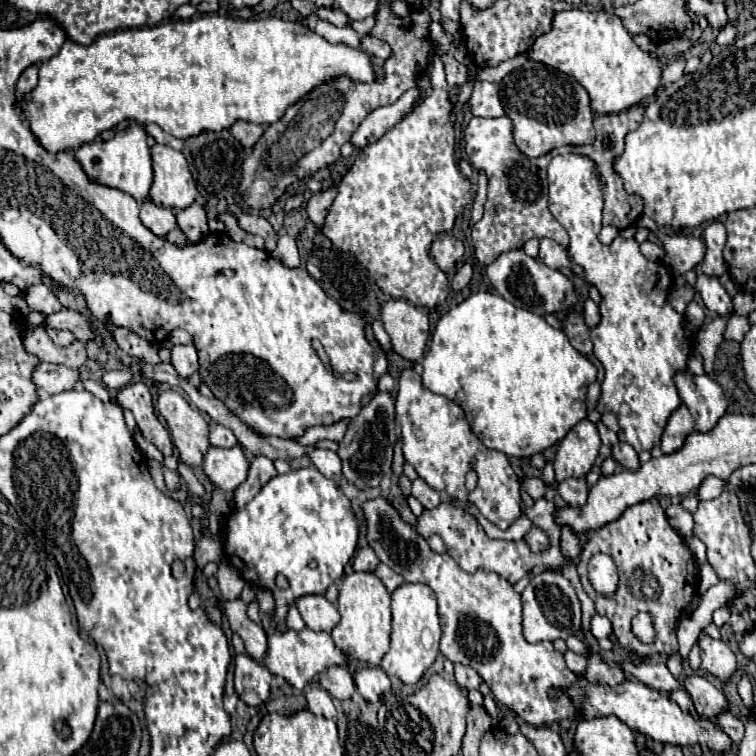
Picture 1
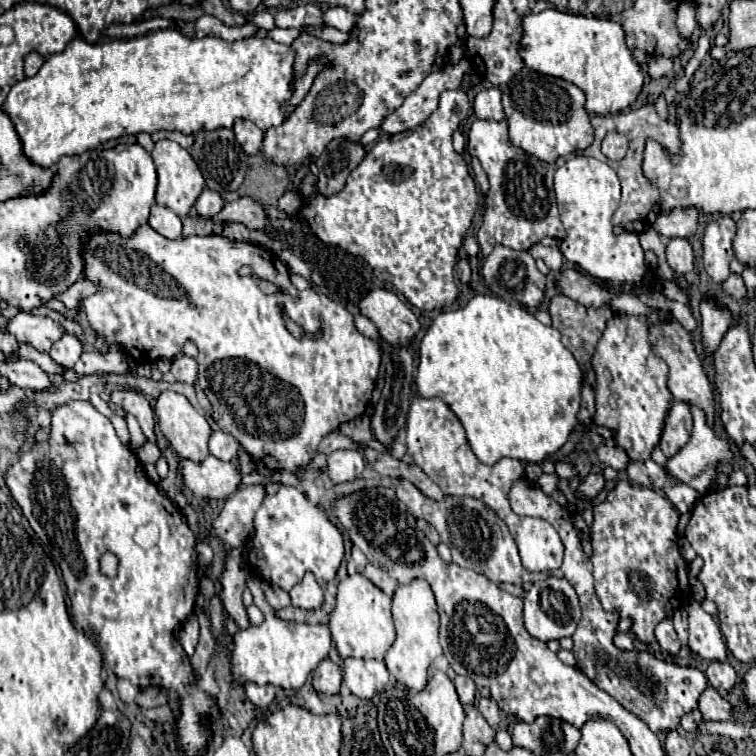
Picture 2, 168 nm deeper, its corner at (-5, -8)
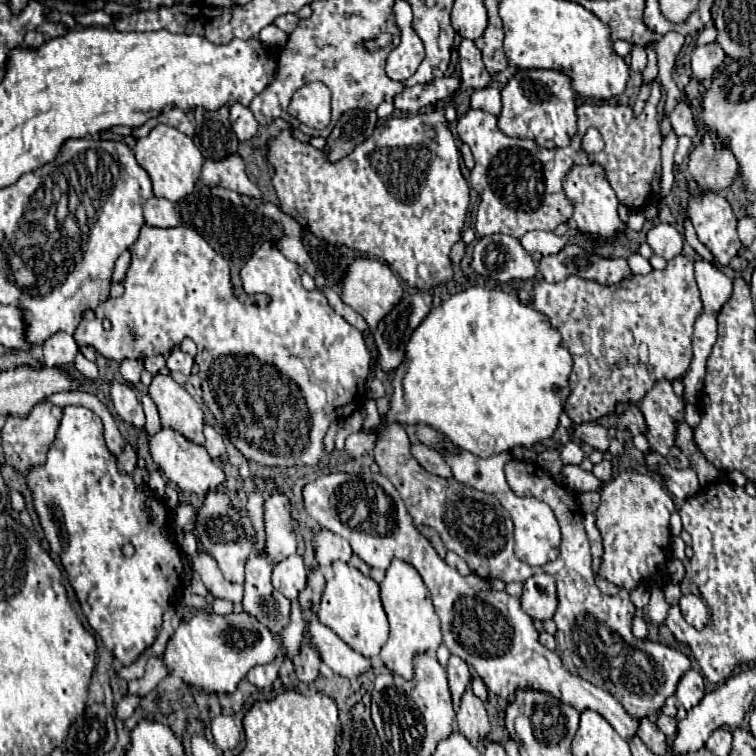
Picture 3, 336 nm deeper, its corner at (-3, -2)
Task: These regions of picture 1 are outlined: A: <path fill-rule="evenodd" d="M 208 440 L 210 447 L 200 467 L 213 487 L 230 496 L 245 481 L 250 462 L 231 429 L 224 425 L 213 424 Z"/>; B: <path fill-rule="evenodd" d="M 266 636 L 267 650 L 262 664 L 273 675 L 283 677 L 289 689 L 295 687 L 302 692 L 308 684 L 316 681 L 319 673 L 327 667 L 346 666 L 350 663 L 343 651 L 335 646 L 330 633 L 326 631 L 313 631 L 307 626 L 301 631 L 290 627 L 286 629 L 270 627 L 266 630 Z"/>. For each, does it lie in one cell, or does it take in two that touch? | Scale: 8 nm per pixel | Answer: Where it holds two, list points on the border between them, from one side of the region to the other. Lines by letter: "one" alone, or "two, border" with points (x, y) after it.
A: two, border (237, 444), (229, 447), (210, 446)
B: one

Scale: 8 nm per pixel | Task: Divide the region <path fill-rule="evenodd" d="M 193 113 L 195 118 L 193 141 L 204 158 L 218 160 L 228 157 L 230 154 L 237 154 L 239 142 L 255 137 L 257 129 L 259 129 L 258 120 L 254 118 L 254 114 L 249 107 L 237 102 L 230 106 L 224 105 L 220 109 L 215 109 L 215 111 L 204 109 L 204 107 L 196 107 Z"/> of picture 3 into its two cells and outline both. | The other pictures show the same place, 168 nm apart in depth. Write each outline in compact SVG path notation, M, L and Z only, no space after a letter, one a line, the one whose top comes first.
M235 102L229 106L229 118L239 142L255 137L257 129L259 129L259 123L249 107Z
M224 105L215 111L196 107L193 113L195 118L193 141L204 158L218 160L230 154L237 154L239 140L230 123L229 106Z

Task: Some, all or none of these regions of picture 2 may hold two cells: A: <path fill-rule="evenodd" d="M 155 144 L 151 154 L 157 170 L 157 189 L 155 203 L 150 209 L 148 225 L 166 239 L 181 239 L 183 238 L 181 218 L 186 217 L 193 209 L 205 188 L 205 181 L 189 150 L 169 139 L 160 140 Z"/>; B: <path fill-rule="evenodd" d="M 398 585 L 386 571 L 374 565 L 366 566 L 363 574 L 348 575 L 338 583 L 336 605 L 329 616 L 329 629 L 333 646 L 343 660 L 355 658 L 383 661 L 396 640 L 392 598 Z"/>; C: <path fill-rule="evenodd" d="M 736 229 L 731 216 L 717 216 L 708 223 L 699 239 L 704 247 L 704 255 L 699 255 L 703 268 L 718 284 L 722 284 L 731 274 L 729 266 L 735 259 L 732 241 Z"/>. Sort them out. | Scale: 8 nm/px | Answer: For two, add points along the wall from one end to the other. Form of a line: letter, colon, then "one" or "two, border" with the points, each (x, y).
A: two, border (155, 203), (167, 206), (181, 217)
B: two, border (363, 574), (377, 586), (391, 598)
C: one

